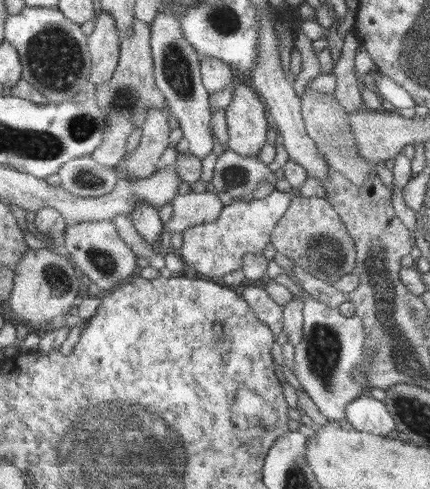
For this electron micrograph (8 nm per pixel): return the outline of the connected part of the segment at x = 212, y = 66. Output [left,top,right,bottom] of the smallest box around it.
[198,54,239,93]

